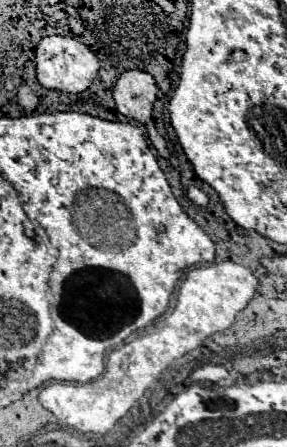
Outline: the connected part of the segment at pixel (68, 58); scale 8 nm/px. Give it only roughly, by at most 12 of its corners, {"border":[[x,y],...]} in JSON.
{"border":[[69,36],[39,42],[37,80],[81,94],[99,72],[95,52]]}

